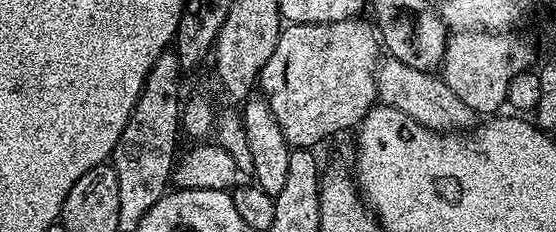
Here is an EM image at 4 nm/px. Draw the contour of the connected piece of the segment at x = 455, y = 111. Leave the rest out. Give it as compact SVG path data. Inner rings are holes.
M392 58L382 59L378 65L377 99L384 107L399 110L407 114L407 118L415 118L415 122L442 134L465 132L479 120L479 113L471 110L471 106L467 106L467 102L463 102L463 98L459 98L459 94L455 94L440 75L415 70L415 66L407 66Z

